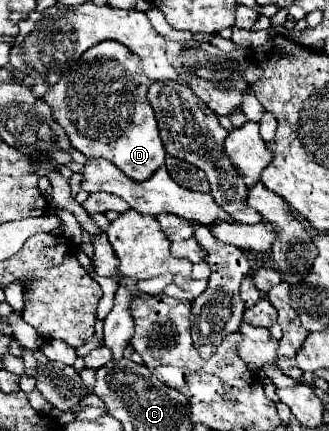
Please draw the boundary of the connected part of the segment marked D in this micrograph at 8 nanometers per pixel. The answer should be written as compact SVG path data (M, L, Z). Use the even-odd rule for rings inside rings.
M105 40L103 44L89 48L81 56L81 62L85 66L75 66L75 70L69 76L63 76L55 86L51 86L45 92L43 100L51 106L55 120L67 132L73 148L83 152L87 158L103 156L111 160L117 168L121 168L133 180L139 180L139 182L147 180L159 166L163 166L165 148L159 138L153 108L147 100L147 90L151 86L151 80L143 76L139 68L139 58L133 52L127 52L127 48L123 48L121 44Z

